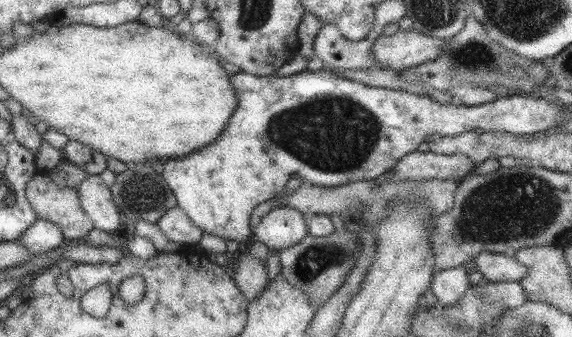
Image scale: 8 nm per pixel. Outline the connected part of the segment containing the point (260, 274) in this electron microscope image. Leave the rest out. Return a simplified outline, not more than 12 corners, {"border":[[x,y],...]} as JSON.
{"border":[[240,254],[232,280],[249,303],[265,289],[259,258]]}

